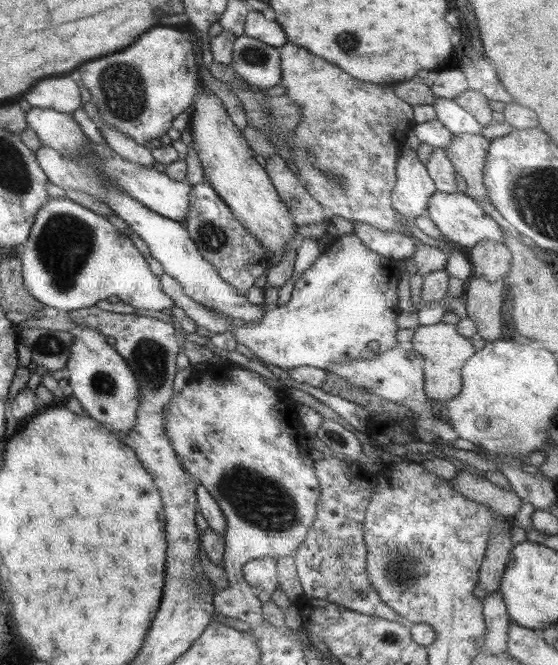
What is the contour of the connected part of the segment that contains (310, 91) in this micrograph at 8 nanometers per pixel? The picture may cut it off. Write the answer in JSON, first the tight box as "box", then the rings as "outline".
{"box":[279,44,415,232],"outline":[[[284,44],[279,48],[279,56],[282,75],[280,84],[286,90],[285,95],[300,108],[300,124],[290,137],[293,148],[288,156],[298,167],[299,181],[330,216],[342,216],[352,222],[371,224],[384,232],[395,232],[397,220],[391,194],[397,183],[399,152],[404,146],[407,132],[415,125],[413,107],[396,96],[391,86],[358,80],[296,44]]]}

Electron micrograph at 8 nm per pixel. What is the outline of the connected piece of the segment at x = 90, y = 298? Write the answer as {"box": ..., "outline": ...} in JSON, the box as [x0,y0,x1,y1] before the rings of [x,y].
{"box":[18,196,174,312],"outline":[[[67,196],[51,197],[38,211],[29,239],[21,245],[18,258],[21,260],[23,283],[27,291],[51,311],[60,309],[68,312],[88,308],[100,300],[108,300],[110,296],[116,296],[136,309],[161,311],[174,306],[173,300],[162,292],[159,276],[150,271],[149,260],[142,256],[132,240],[119,232],[106,217]]]}

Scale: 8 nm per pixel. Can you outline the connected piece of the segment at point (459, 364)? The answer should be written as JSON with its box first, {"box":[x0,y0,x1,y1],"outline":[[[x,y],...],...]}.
{"box":[410,321,475,400],"outline":[[[440,321],[428,326],[415,328],[413,341],[410,342],[418,354],[424,357],[424,392],[434,400],[450,400],[460,394],[465,375],[465,362],[474,356],[475,348],[471,339],[464,338],[455,324]]]}

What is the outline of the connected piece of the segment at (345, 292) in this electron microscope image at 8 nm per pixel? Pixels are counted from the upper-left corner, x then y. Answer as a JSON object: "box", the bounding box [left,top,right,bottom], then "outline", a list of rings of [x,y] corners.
{"box":[234,233,402,371],"outline":[[[354,233],[340,235],[296,279],[288,304],[264,311],[260,323],[254,327],[247,327],[246,323],[241,325],[234,331],[234,338],[258,358],[286,371],[299,366],[326,370],[337,360],[372,360],[399,344],[396,318],[402,312],[397,294],[401,275],[395,260],[375,254]]]}

